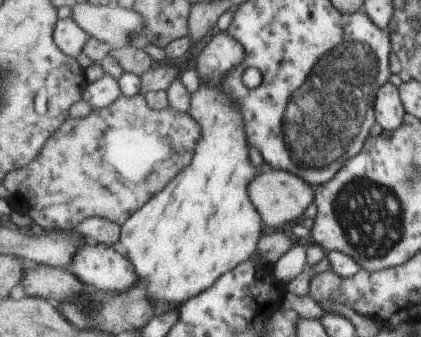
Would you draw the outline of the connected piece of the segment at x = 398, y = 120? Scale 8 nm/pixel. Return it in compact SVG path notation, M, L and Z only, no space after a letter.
M394 84L385 85L377 93L377 121L384 131L400 128L404 122L404 103Z

